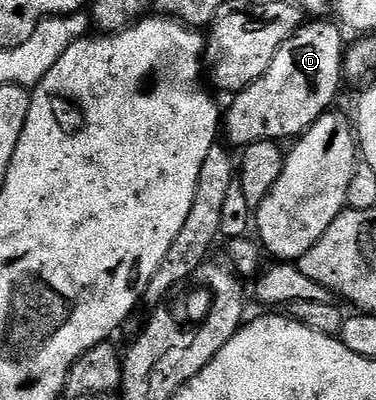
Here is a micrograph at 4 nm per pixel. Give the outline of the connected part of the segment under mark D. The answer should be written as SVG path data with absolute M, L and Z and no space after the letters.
M310 19L299 27L293 37L288 38L284 47L276 51L276 59L248 87L233 94L230 110L224 113L224 137L231 146L245 147L257 141L285 142L285 137L294 139L303 131L311 129L331 108L330 105L338 97L338 88L344 82L344 44L342 45L343 30L330 19Z

